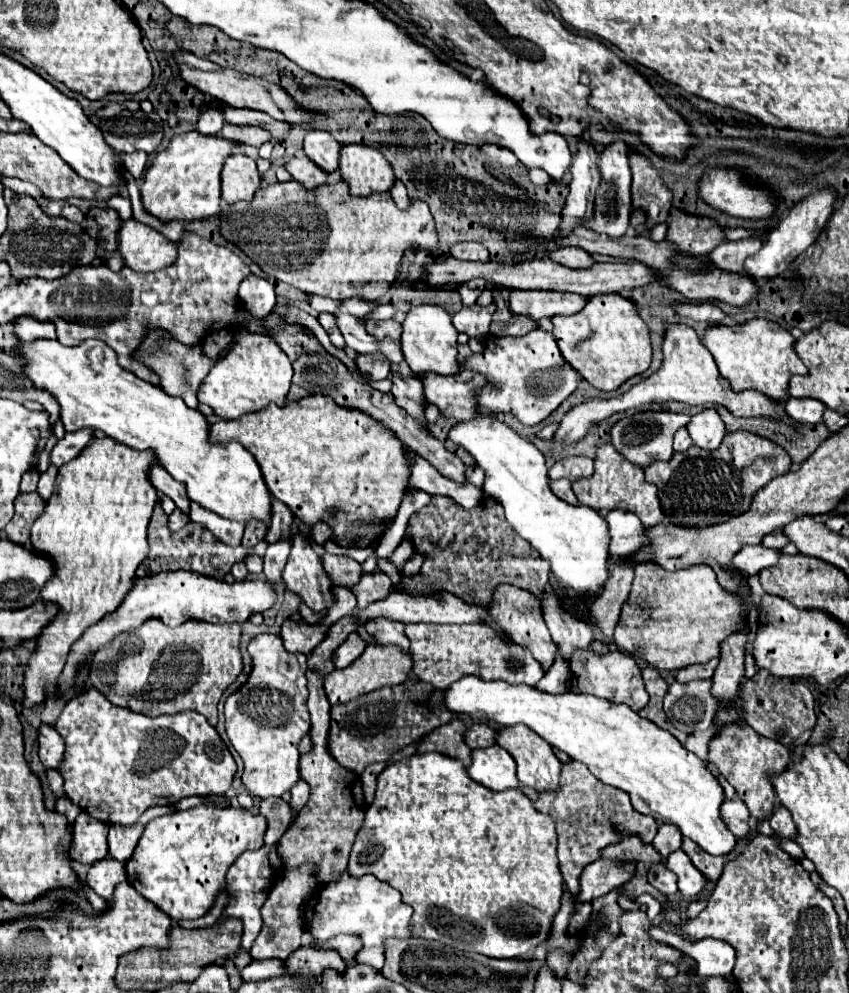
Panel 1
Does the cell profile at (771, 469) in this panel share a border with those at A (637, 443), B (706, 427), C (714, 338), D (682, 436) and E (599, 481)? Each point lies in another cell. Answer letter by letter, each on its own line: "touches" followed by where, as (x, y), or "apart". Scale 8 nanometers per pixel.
A: touches (659, 460)
B: touches (710, 450)
C: apart
D: touches (683, 451)
E: touches (657, 491)

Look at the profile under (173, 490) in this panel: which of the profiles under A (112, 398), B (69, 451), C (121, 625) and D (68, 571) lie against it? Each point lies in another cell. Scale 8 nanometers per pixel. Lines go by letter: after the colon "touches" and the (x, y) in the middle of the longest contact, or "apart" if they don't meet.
A: touches (175, 479)
B: apart
C: apart
D: touches (150, 481)

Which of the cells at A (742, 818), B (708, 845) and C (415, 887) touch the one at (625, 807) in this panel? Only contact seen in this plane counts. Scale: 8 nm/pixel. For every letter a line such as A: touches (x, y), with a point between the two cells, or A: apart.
A: apart
B: touches (615, 788)
C: touches (557, 839)

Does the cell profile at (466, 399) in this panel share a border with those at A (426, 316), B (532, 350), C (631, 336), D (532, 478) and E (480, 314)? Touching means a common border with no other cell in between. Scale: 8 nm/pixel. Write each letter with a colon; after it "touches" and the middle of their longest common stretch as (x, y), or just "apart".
A: touches (441, 374)
B: touches (482, 386)
C: apart
D: touches (470, 418)
E: apart

